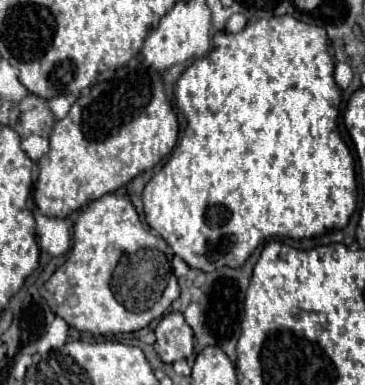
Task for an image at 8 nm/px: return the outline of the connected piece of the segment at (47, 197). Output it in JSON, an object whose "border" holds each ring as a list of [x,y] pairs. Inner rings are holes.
{"border":[[[139,66],[137,80],[137,68],[119,68],[111,80],[97,82],[81,94],[69,114],[55,122],[51,148],[39,160],[35,206],[43,216],[67,218],[89,202],[117,192],[173,150],[177,130],[177,116],[167,102],[161,74]]]}

